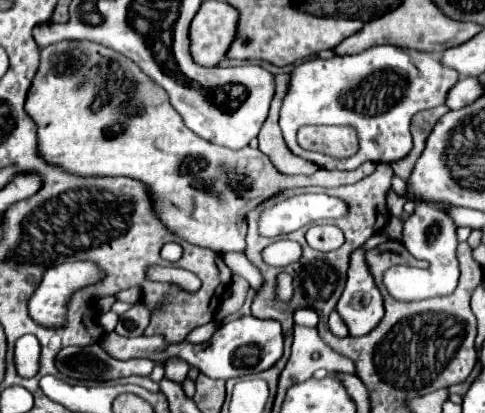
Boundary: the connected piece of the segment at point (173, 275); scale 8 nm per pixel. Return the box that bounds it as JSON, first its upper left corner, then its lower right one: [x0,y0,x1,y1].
[148,266,201,291]

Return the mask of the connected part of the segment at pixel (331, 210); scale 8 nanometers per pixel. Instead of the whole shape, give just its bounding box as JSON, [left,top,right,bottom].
[258,193,348,237]

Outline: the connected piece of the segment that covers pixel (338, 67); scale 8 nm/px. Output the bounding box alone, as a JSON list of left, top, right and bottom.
[278,45,460,171]

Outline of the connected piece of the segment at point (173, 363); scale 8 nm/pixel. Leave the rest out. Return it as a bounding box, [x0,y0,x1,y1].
[164,357,190,383]

